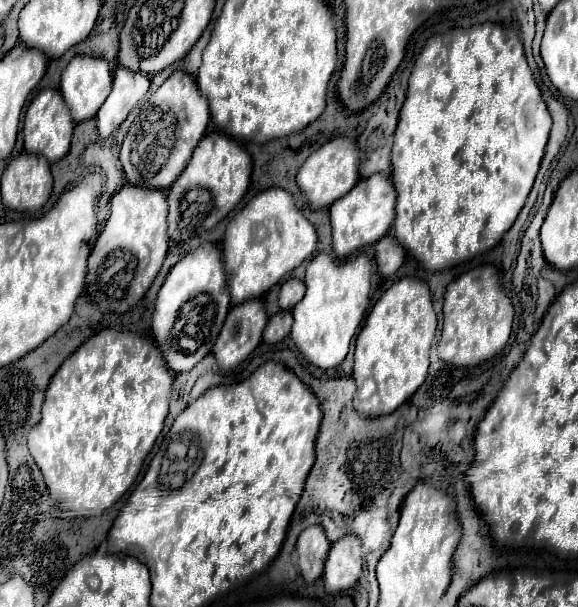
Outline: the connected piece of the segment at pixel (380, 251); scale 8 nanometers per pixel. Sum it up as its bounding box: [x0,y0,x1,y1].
[376,235,404,277]

